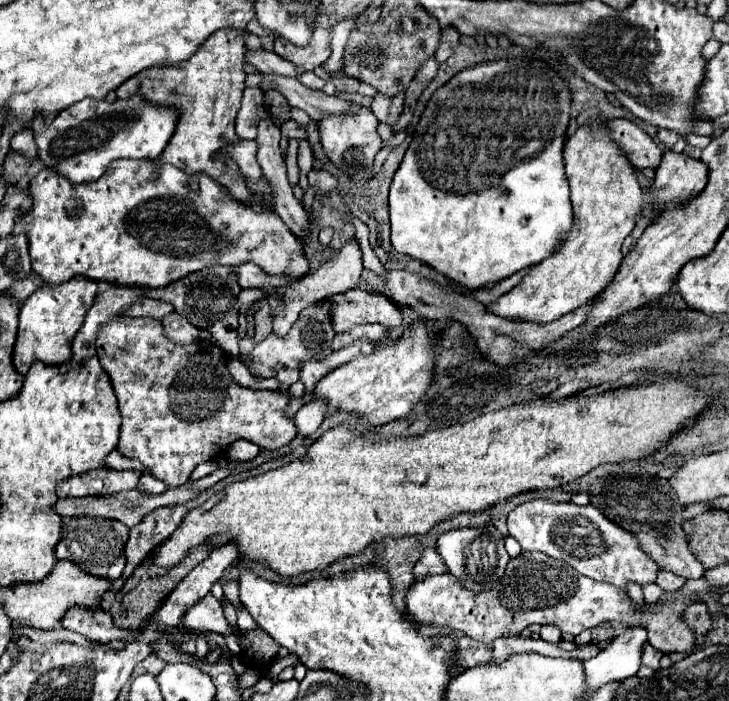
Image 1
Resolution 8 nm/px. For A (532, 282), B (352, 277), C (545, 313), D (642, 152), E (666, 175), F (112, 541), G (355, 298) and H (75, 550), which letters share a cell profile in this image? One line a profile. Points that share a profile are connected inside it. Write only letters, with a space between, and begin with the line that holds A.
A C
B
D
E
F H
G

